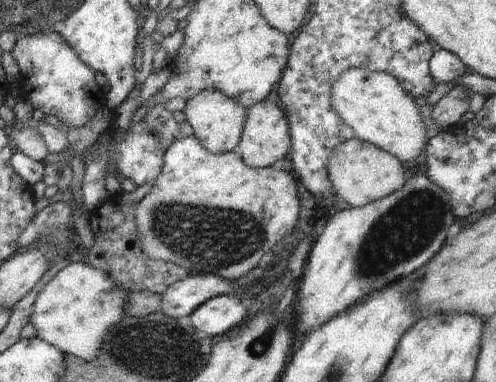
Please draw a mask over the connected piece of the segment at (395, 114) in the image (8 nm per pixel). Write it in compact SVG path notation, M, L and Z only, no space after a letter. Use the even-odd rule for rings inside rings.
M346 69L338 83L334 84L332 107L338 111L342 121L353 130L354 138L370 141L372 145L394 154L398 161L413 161L426 147L428 137L419 107L412 97L406 95L402 85L390 74Z

